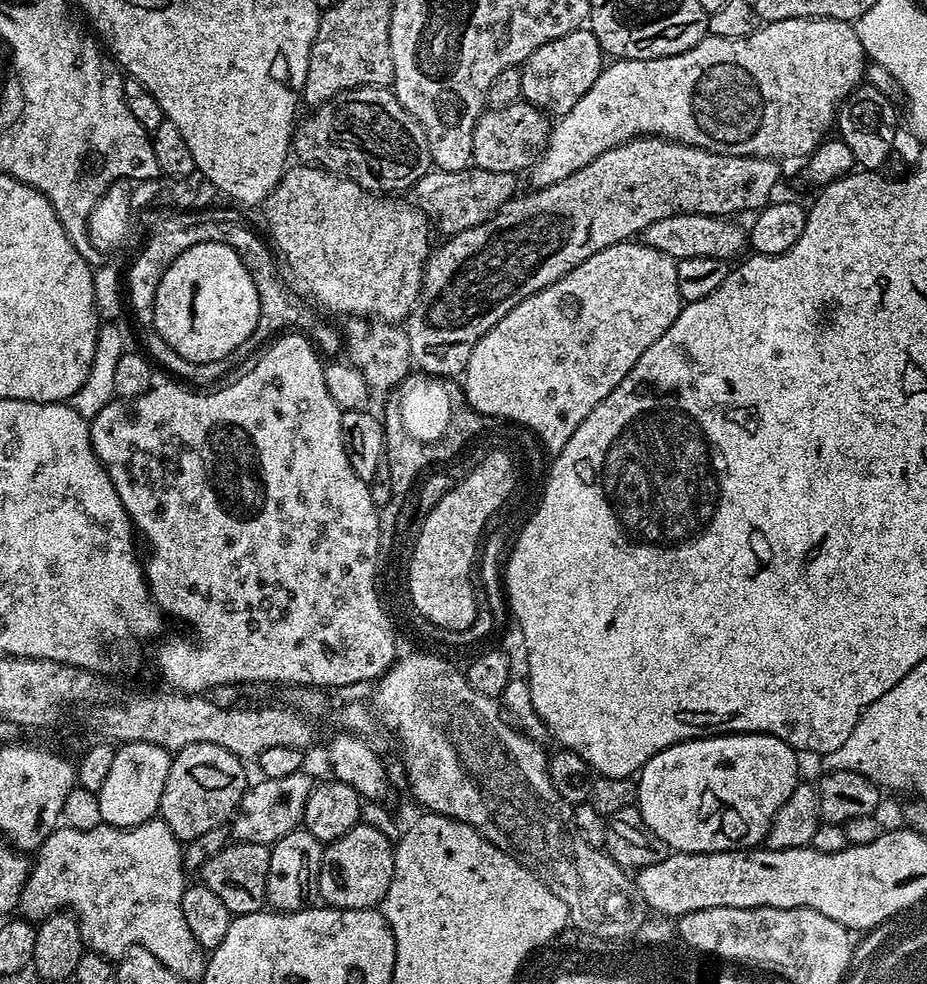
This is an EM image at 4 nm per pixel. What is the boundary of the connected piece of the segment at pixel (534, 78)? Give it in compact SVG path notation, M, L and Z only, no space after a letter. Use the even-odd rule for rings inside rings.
M591 27L575 28L570 34L562 34L562 38L554 38L554 42L546 42L546 46L538 46L538 50L524 60L520 68L520 95L541 112L556 118L562 117L572 109L574 102L578 102L578 98L582 98L582 94L586 94L586 90L590 90L590 86L594 86L605 64L606 53Z

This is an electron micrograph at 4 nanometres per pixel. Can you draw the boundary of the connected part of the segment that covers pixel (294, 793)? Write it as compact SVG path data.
M301 770L289 774L286 778L257 779L242 794L240 805L230 820L230 836L233 841L241 844L274 845L295 828L301 827L306 798L310 798L314 780L307 776L307 771Z

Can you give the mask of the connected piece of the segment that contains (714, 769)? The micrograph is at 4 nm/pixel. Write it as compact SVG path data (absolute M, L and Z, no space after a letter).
M758 732L717 734L705 736L699 740L684 740L680 744L654 754L654 758L650 758L650 762L646 762L640 769L636 780L635 807L639 808L642 818L646 818L646 826L650 826L650 830L654 830L654 834L658 834L658 838L662 838L662 842L666 842L669 849L678 852L739 852L755 848L765 843L774 814L778 814L782 802L786 802L786 798L794 794L796 785L801 783L800 764L796 761L796 756L798 757L797 749L791 748L786 742Z

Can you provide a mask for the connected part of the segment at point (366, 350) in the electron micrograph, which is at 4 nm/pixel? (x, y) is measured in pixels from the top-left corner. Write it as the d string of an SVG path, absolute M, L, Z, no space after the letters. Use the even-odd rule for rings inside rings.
M354 316L347 322L349 324L342 328L342 348L345 353L348 351L347 363L353 364L358 374L366 378L366 386L373 393L388 394L414 368L407 331L399 323L366 316Z

